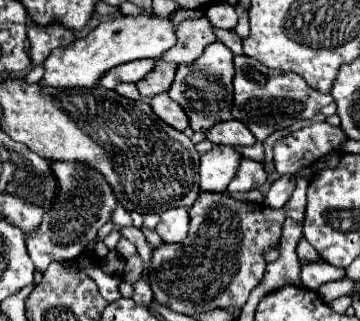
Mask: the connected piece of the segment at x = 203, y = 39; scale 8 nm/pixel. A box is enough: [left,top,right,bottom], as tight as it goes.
[163,16,215,64]

